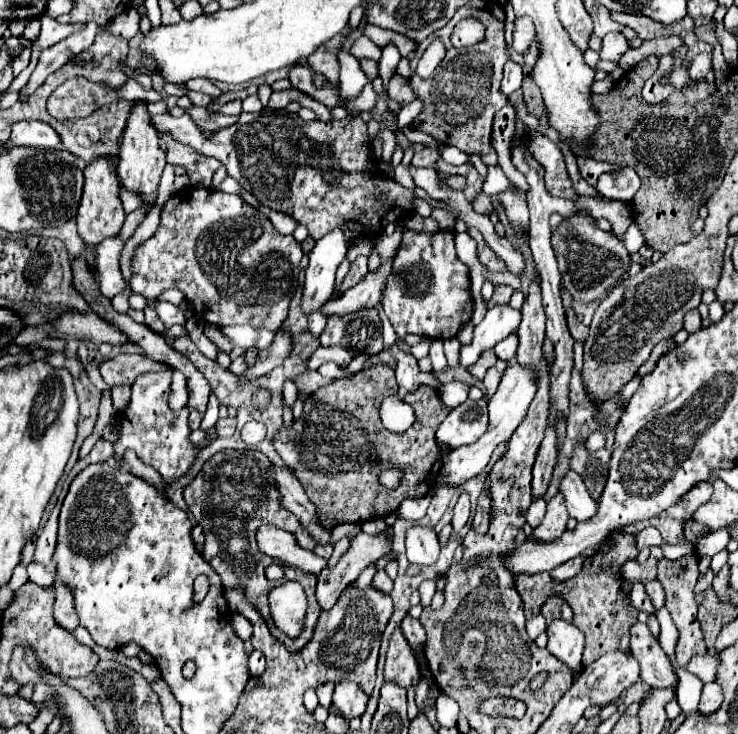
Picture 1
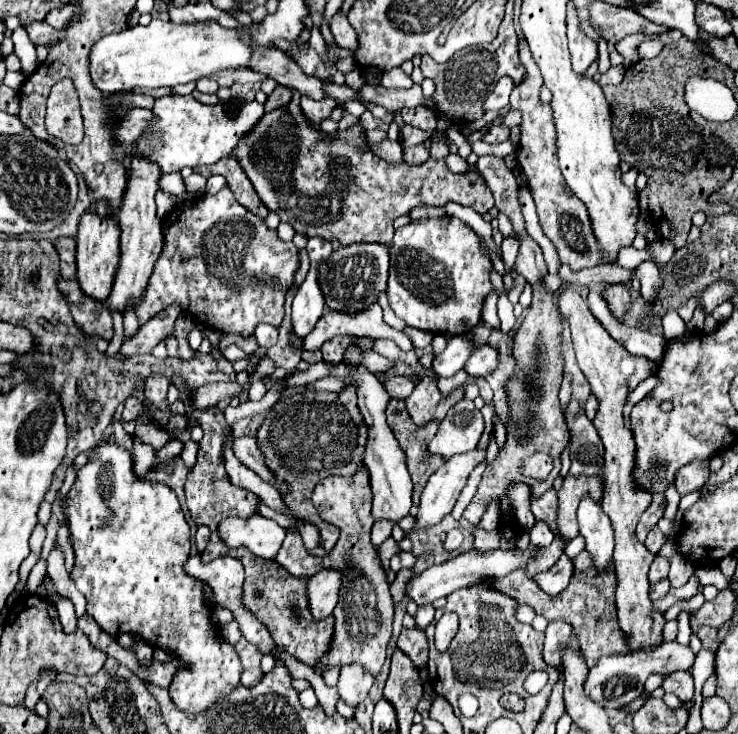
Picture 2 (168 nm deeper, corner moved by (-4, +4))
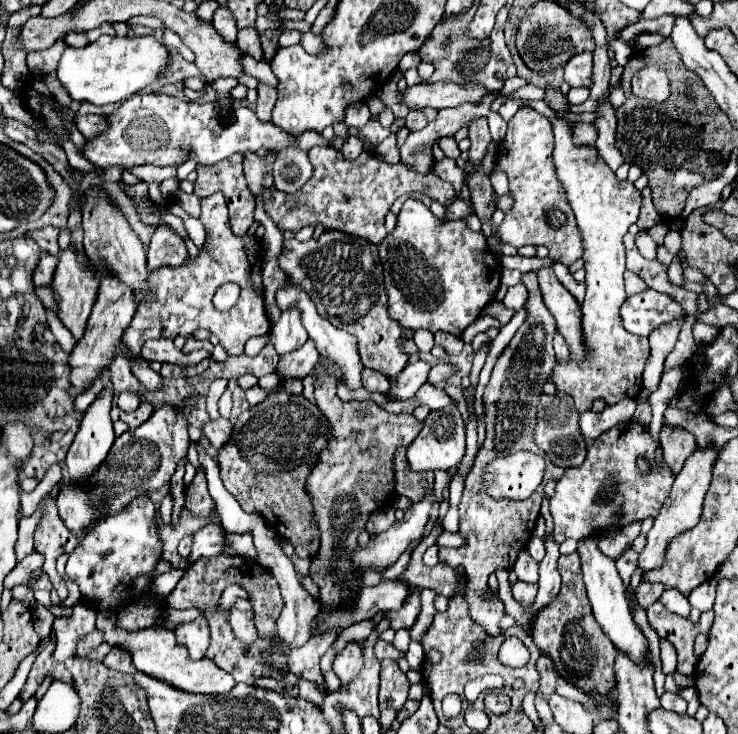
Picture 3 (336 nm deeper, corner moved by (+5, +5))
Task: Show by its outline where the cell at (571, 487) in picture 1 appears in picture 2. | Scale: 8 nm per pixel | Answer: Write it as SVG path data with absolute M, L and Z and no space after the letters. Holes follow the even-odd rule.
M590 495L582 497L578 505L578 525L580 535L586 539L586 551L592 553L596 569L606 569L606 565L612 561L614 533L608 517L600 509L600 503Z

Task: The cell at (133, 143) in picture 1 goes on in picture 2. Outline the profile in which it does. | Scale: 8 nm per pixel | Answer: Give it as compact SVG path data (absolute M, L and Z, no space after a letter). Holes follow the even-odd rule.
M132 157L132 165L130 165L130 173L128 173L128 181L126 181L126 191L122 197L122 205L120 205L120 215L118 215L118 223L122 227L122 257L120 257L120 267L114 279L114 287L112 293L106 299L106 305L110 309L118 309L124 311L128 301L136 303L142 293L144 293L144 285L148 285L148 277L152 275L154 263L160 257L162 251L162 221L156 217L156 203L154 203L154 195L160 191L160 165L156 161L146 161L148 157Z

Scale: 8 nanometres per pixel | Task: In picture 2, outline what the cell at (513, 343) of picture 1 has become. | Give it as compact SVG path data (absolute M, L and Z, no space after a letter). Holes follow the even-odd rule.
M484 345L482 349L478 349L478 353L472 353L472 357L468 359L468 365L464 369L468 371L468 375L486 377L498 367L498 363L500 363L498 349L492 345Z

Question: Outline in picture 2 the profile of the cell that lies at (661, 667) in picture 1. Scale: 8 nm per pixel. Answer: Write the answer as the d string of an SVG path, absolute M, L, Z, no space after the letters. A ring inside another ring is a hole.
M676 671L664 677L662 681L662 689L666 693L674 693L676 697L680 697L680 701L688 701L694 695L694 681L690 671Z

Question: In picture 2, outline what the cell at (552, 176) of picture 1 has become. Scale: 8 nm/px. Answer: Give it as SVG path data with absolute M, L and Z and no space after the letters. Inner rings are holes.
M526 39L518 41L518 51L520 51L520 61L528 71L526 81L516 85L516 89L510 95L510 107L518 109L522 113L522 141L516 149L518 165L524 171L524 175L528 177L528 187L530 187L530 193L538 207L542 231L556 245L560 263L568 265L572 271L580 271L584 267L594 267L594 265L598 265L600 245L592 231L592 221L590 221L586 205L572 193L572 189L566 187L566 181L560 173L558 157L556 157L556 131L554 131L554 121L552 121L552 109L550 109L550 105L542 105L538 99L540 87L542 87L540 69L532 59Z

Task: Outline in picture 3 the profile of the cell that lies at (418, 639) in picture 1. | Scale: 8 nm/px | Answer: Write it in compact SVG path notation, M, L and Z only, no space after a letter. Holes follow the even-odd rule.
M377 642L375 644L375 658L381 662L381 660L385 660L385 658L393 658L393 660L397 660L397 658L401 658L403 654L399 652L399 650L395 650L389 642Z

